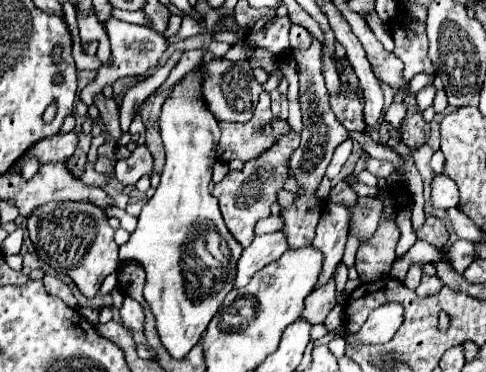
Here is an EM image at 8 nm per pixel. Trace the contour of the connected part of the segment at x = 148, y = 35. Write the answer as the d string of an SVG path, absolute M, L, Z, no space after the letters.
M108 19L106 21L106 33L108 33L108 39L110 39L110 65L102 65L100 71L98 71L98 77L80 91L80 101L84 105L92 105L92 99L96 93L102 91L104 85L112 85L116 79L122 79L122 77L134 77L134 75L144 75L148 69L152 69L160 55L166 51L166 37L156 33L154 29L148 29L148 27L140 27L140 25L132 25L132 23L124 23L124 21L118 21L118 19Z

